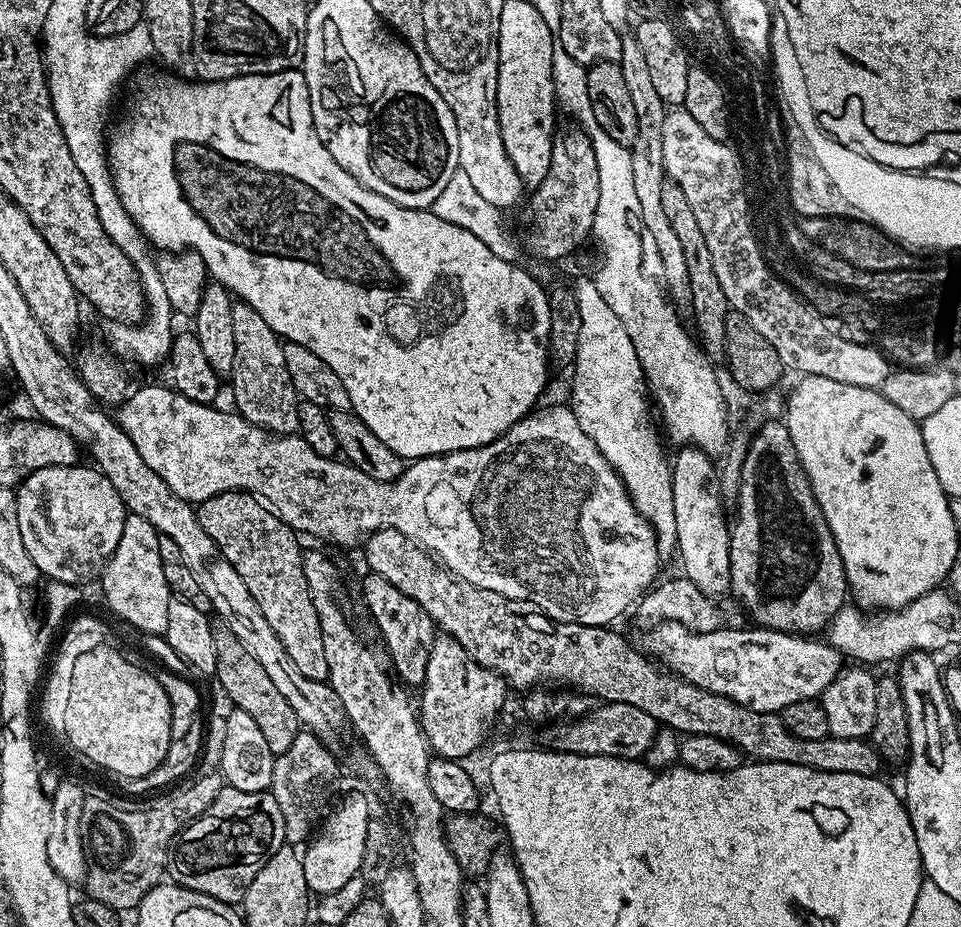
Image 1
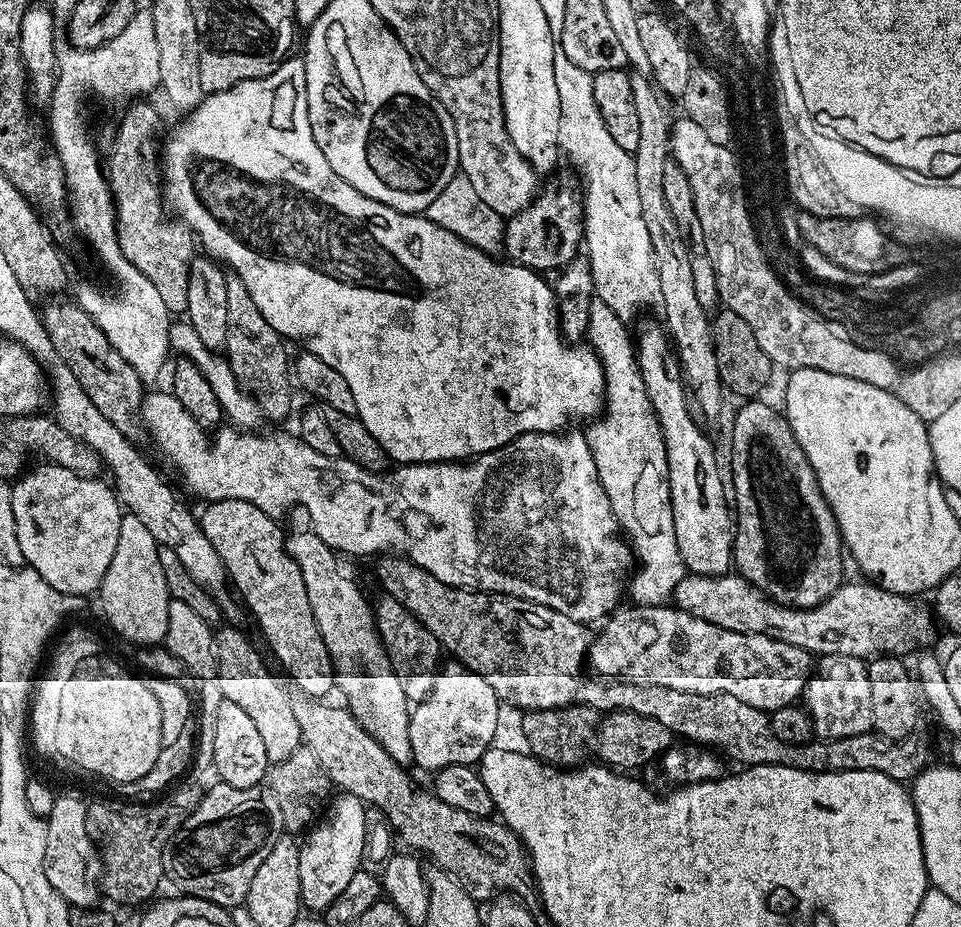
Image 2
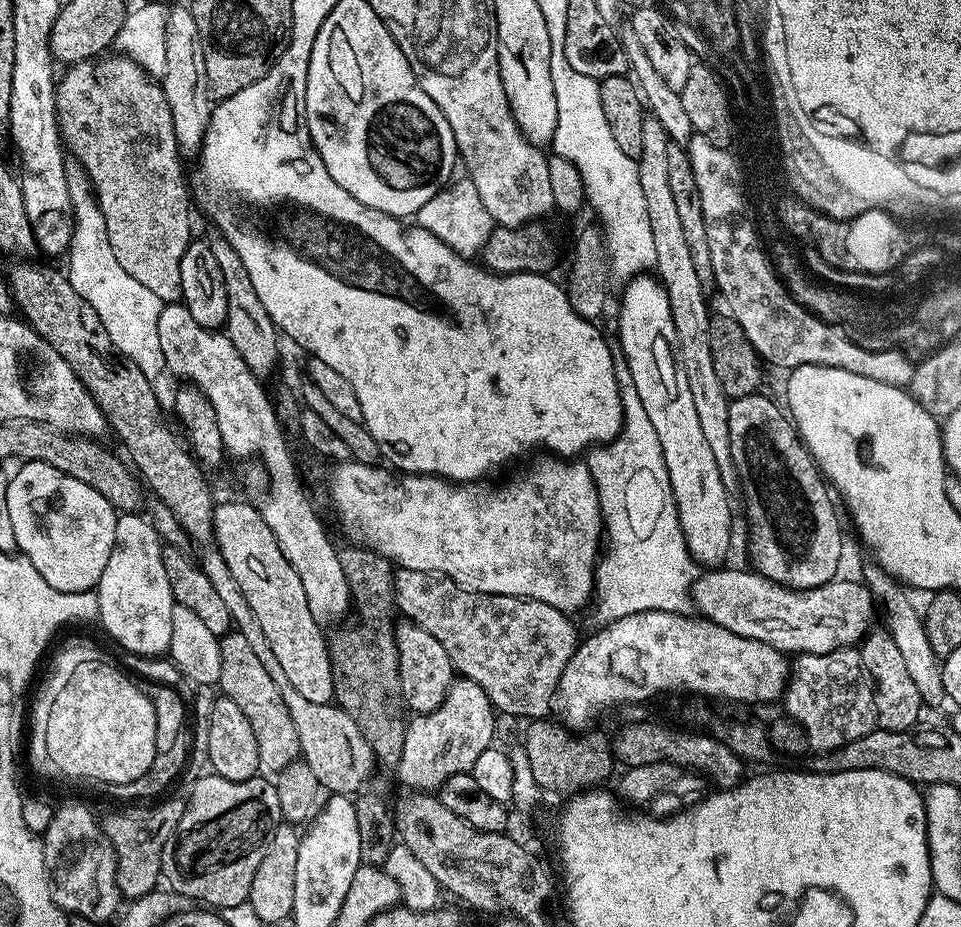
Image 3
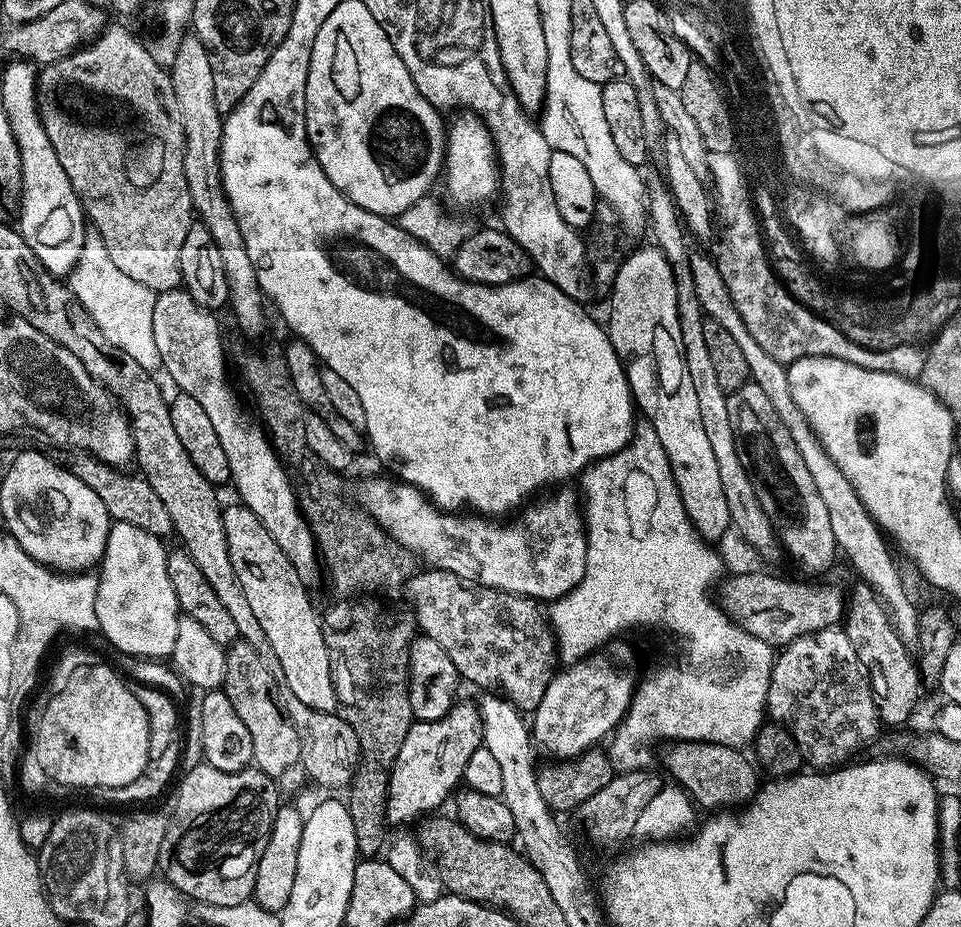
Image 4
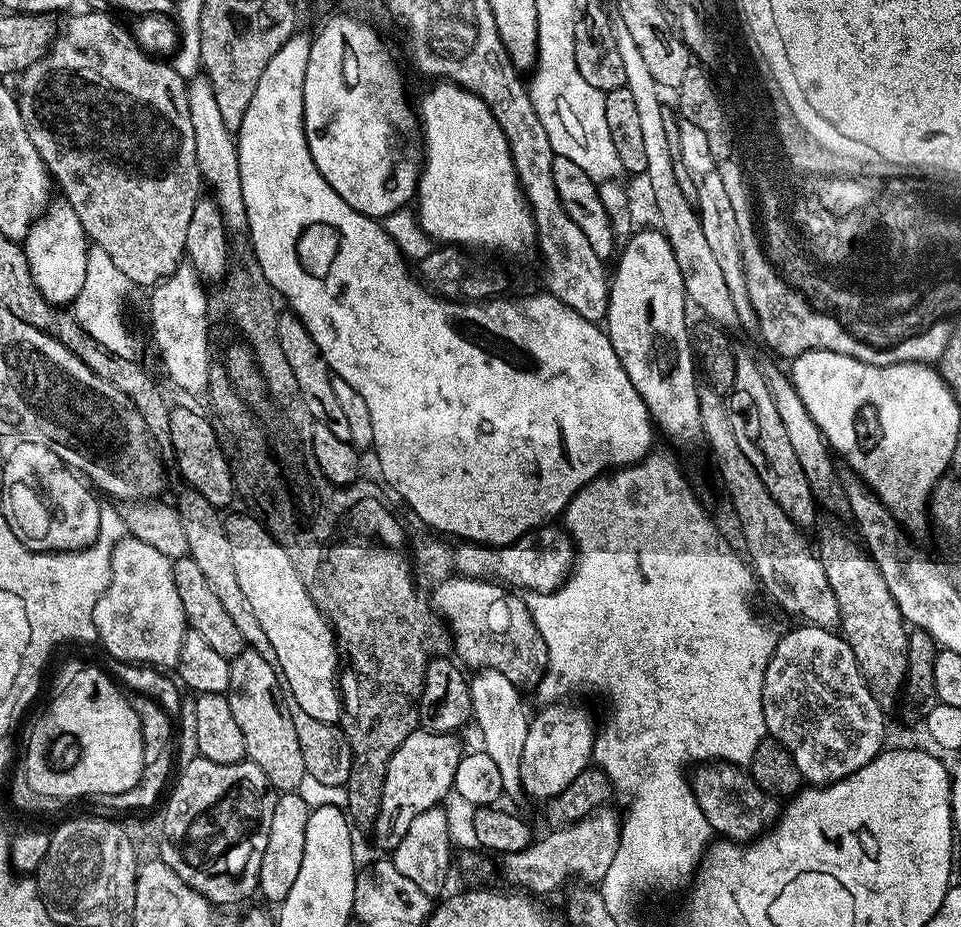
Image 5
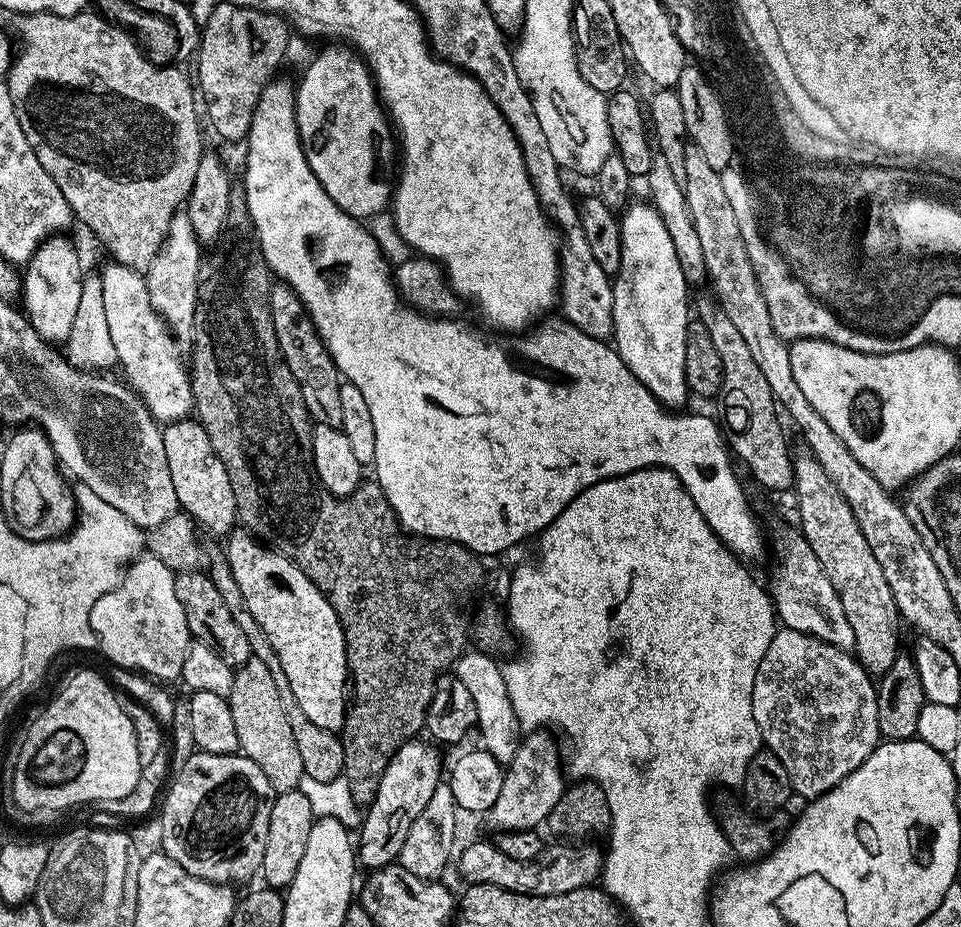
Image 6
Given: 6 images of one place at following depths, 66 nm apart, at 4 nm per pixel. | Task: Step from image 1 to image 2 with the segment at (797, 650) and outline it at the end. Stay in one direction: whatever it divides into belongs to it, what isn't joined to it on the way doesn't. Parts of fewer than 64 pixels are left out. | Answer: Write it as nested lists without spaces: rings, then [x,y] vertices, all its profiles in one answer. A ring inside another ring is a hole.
[[[641,604],[639,606],[620,606],[615,609],[603,621],[601,632],[595,633],[592,645],[588,647],[587,663],[593,668],[595,675],[600,678],[619,678],[621,681],[634,684],[649,684],[650,686],[670,686],[670,690],[686,690],[694,694],[714,694],[715,692],[725,692],[734,694],[734,698],[739,698],[741,702],[746,702],[746,706],[754,706],[758,710],[771,714],[782,706],[799,701],[804,694],[804,685],[808,683],[809,676],[814,671],[813,653],[802,650],[798,646],[790,646],[790,642],[775,640],[773,636],[763,636],[762,634],[746,634],[745,632],[735,632],[726,630],[722,626],[714,626],[702,618],[694,618],[694,614],[686,614],[686,610],[675,606],[663,604]]]

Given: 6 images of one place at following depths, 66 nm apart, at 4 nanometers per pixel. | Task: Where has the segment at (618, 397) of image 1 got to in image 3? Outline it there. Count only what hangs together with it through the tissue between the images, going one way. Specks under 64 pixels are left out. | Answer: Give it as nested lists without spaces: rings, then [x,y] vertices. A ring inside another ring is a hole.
[[[617,367],[616,381],[620,383],[624,425],[614,439],[593,447],[587,453],[589,456],[586,456],[586,463],[600,503],[602,532],[606,537],[606,547],[596,565],[594,585],[596,612],[604,616],[605,621],[617,620],[626,614],[638,614],[646,610],[687,613],[690,608],[692,584],[698,575],[698,565],[686,546],[686,538],[678,522],[678,510],[670,486],[670,474],[662,458],[662,442],[658,442],[658,434],[646,414],[646,409],[642,406],[642,398],[638,398],[638,390],[634,390],[634,382],[630,378],[627,367]]]

